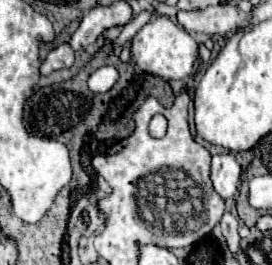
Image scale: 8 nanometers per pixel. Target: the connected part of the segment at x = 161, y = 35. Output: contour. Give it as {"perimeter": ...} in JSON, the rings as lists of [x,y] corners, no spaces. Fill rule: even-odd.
{"perimeter":[[[154,17],[150,23],[146,23],[132,39],[132,59],[134,63],[150,75],[162,77],[164,81],[174,79],[186,79],[194,71],[194,61],[198,59],[198,45],[196,41],[176,23],[172,23],[168,17]]]}

